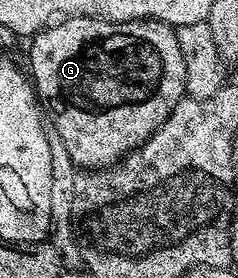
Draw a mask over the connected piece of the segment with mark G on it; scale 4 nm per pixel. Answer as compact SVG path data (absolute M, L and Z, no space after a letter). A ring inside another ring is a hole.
M63 17L38 31L28 43L28 72L48 115L49 125L52 130L54 125L57 141L68 152L75 167L84 168L86 172L101 172L113 167L143 146L161 128L164 120L168 120L172 108L176 108L186 94L184 56L180 56L175 27L166 22L109 22L103 17Z

